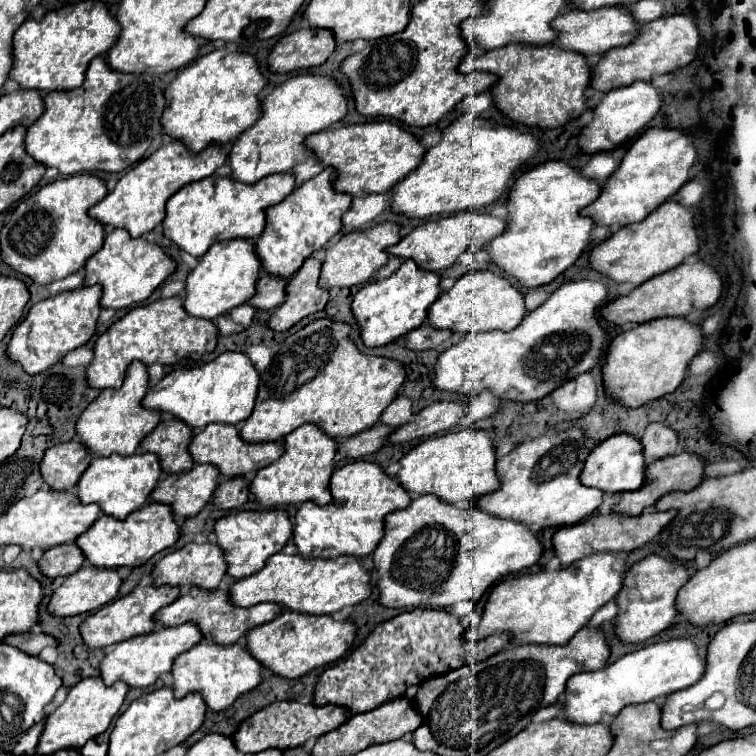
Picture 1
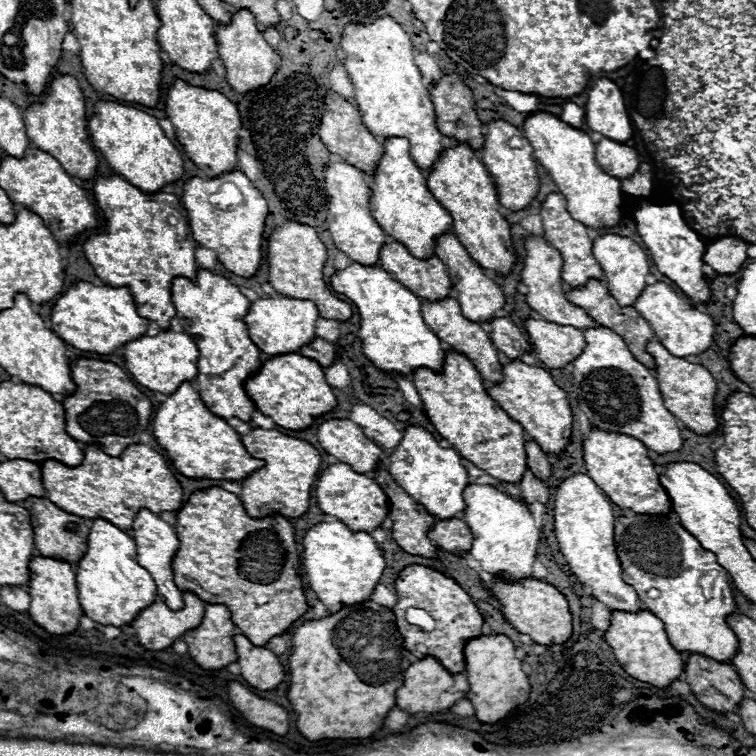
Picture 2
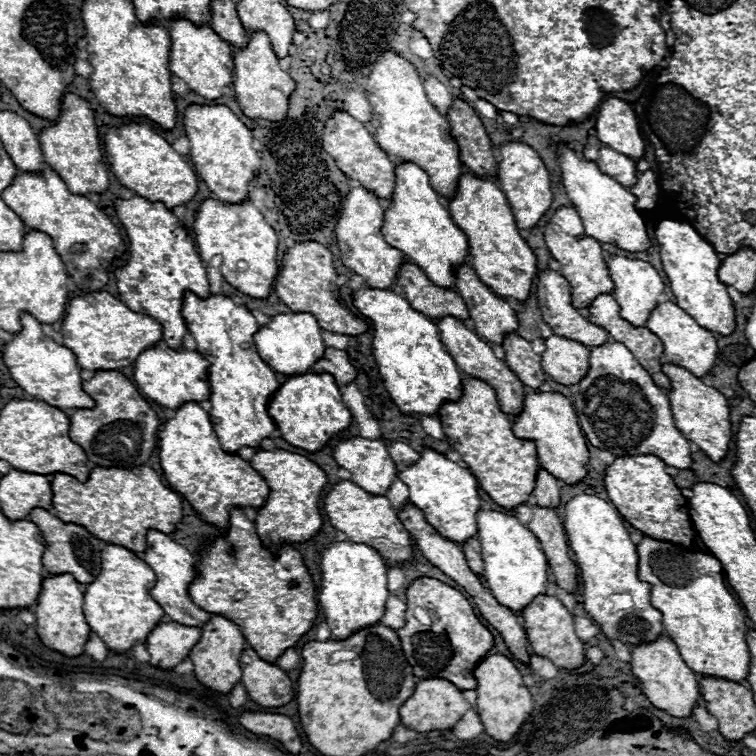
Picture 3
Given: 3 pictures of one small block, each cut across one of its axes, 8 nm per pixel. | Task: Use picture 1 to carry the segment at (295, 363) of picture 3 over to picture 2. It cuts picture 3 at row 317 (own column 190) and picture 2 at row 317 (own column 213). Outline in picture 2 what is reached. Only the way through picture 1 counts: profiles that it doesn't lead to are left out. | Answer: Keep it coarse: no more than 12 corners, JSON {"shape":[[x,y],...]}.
{"shape":[[296,298],[252,302],[248,334],[268,356],[300,352],[320,314]]}

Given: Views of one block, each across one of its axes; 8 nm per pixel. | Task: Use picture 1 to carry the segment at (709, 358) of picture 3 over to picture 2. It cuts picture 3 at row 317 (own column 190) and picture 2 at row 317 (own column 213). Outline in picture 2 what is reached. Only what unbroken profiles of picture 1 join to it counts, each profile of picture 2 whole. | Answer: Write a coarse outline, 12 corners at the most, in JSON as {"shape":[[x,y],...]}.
{"shape":[[668,284],[646,286],[636,310],[664,348],[698,356],[714,322]]}

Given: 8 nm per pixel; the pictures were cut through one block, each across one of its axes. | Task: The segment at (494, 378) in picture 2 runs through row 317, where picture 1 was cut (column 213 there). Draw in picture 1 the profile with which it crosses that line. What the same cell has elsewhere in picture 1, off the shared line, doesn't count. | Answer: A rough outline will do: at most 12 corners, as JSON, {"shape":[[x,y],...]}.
{"shape":[[210,424],[190,454],[224,476],[248,476],[278,460],[284,442],[246,444],[238,428]]}

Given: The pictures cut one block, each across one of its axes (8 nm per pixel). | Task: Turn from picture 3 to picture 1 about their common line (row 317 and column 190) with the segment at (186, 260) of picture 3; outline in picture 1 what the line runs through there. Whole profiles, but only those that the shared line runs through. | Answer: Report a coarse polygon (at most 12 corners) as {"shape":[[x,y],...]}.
{"shape":[[178,140],[144,158],[88,210],[130,236],[154,230],[166,202],[212,176],[228,152]]}

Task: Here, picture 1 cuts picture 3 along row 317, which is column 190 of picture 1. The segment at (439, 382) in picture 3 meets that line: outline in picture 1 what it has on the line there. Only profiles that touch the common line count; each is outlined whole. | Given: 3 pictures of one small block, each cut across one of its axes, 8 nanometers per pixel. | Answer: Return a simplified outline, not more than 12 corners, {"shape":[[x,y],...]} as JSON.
{"shape":[[242,352],[166,374],[142,404],[192,428],[238,424],[260,374]]}

